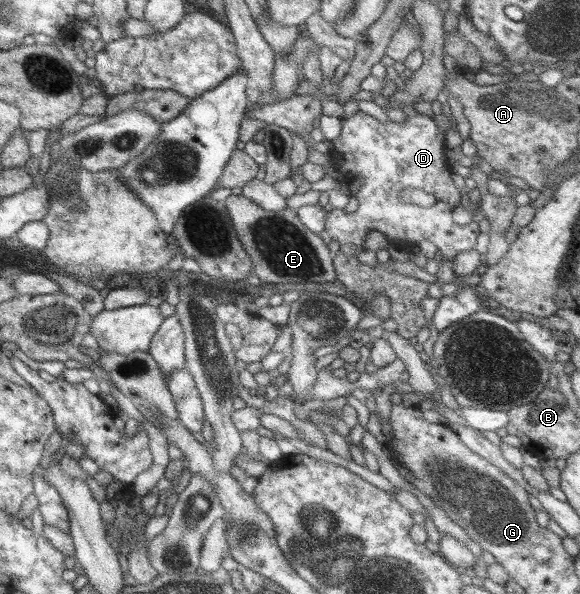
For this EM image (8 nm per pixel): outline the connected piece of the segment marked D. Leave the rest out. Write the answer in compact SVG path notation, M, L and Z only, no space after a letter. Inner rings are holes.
M358 110L358 113L349 119L343 118L340 136L332 141L331 163L333 167L340 169L345 176L344 181L361 180L362 184L358 191L351 196L357 197L359 206L351 213L343 209L332 209L325 214L325 231L329 233L332 240L337 240L339 247L342 245L353 245L353 247L364 248L365 239L371 231L383 233L390 243L396 243L407 250L421 244L423 240L435 245L435 248L447 260L449 266L455 256L463 251L469 251L476 245L477 236L480 234L479 224L471 220L469 223L460 224L453 218L453 210L456 205L464 201L461 190L453 182L453 171L445 156L445 134L449 124L446 120L417 114L407 116L401 122L379 122L373 116ZM404 189L420 189L425 193L435 196L437 203L429 207L419 207L415 204L407 205L400 200L400 193Z

